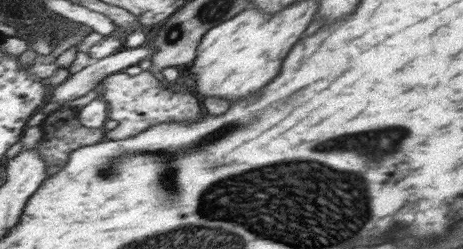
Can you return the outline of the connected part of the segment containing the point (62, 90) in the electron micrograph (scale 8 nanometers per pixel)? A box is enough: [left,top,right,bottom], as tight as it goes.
[50,46,155,105]

